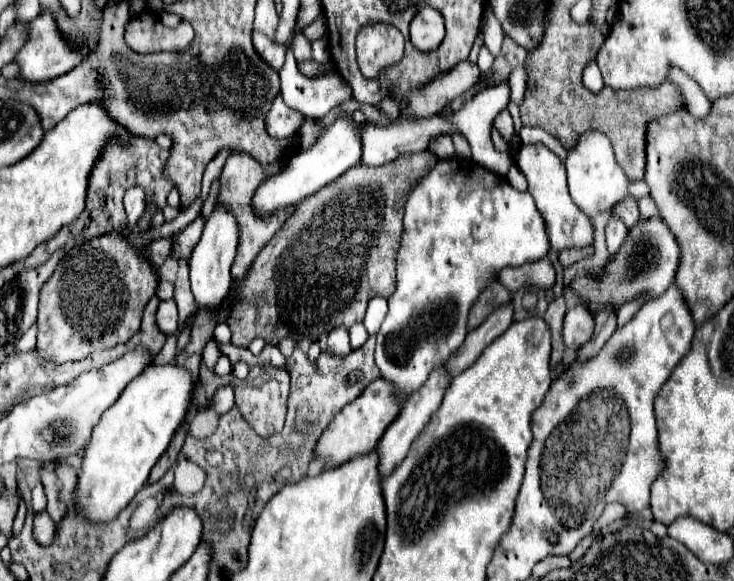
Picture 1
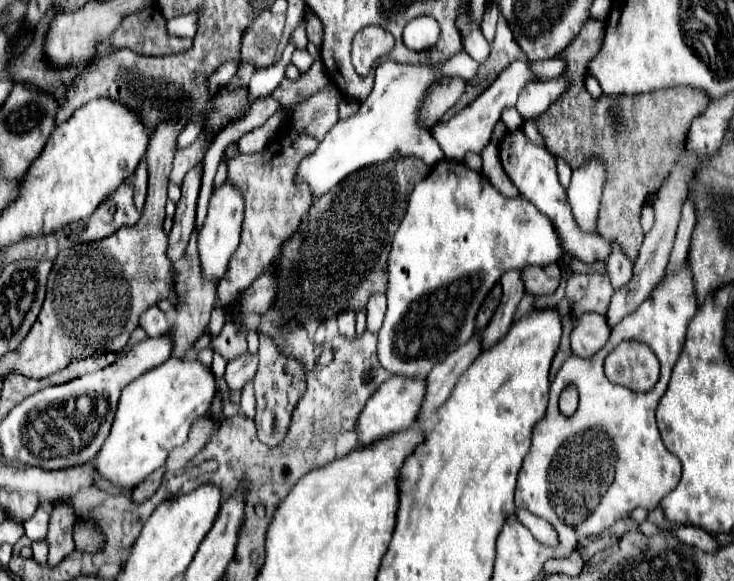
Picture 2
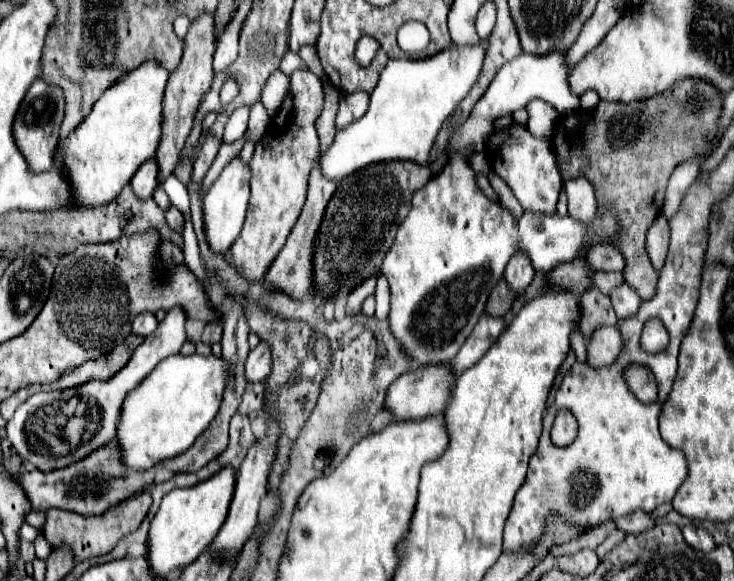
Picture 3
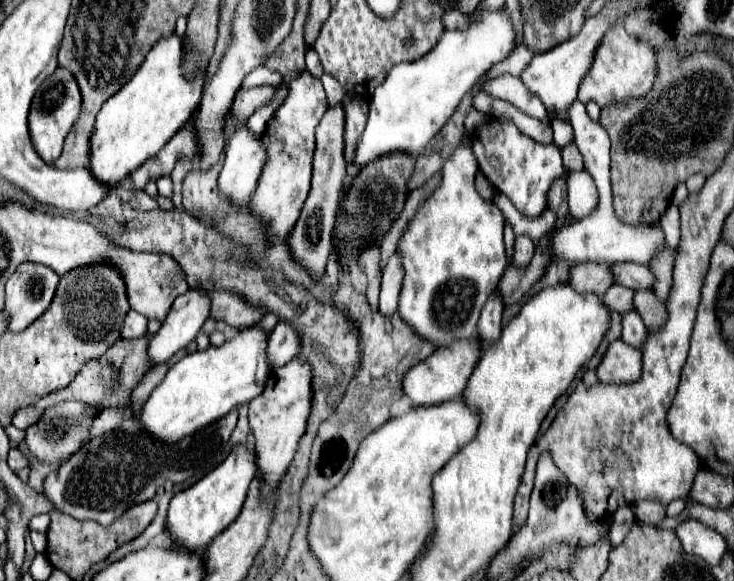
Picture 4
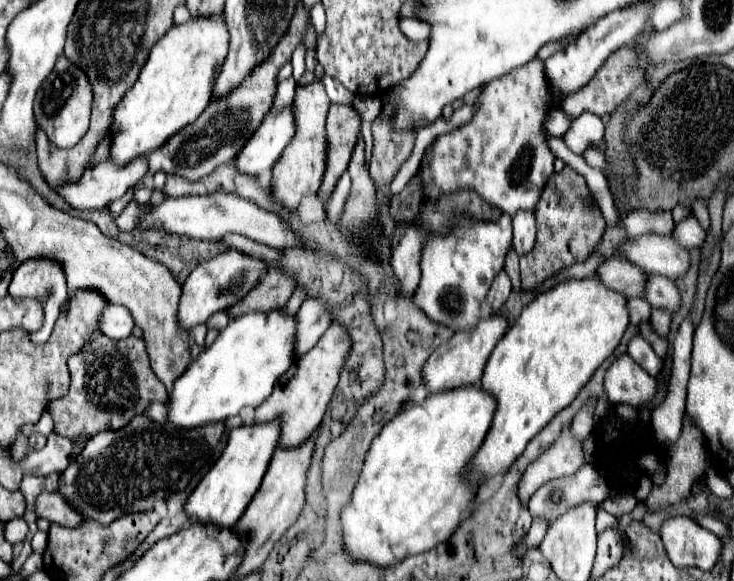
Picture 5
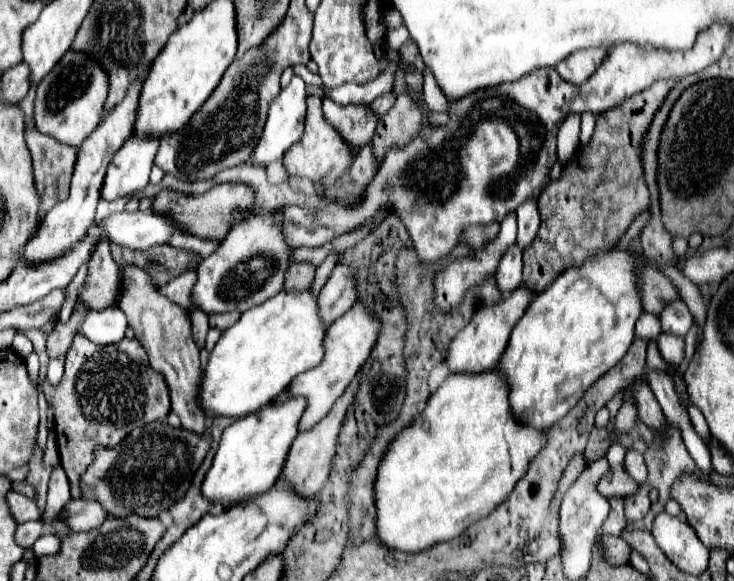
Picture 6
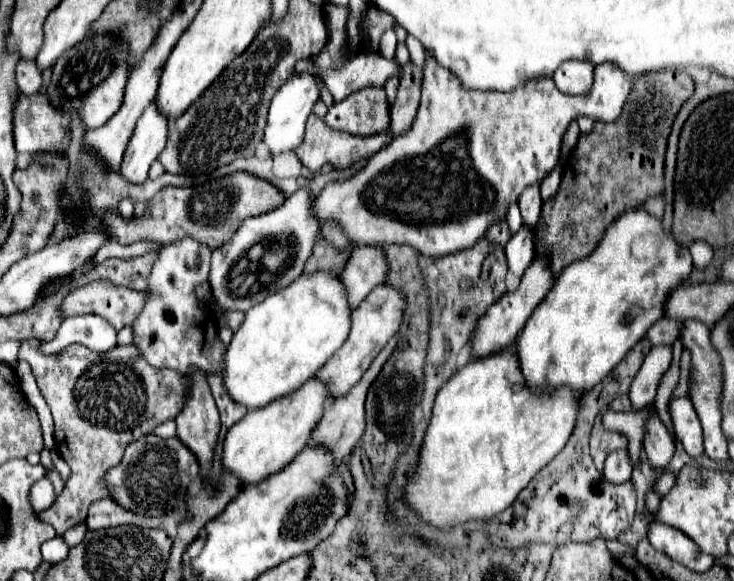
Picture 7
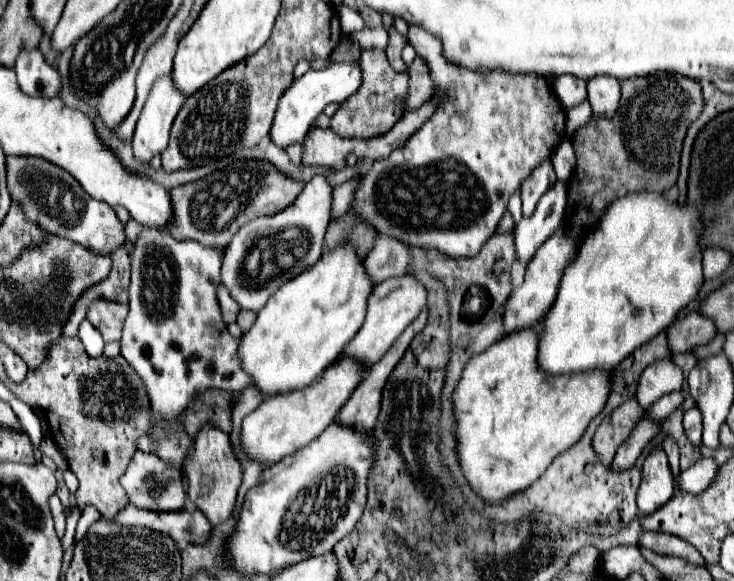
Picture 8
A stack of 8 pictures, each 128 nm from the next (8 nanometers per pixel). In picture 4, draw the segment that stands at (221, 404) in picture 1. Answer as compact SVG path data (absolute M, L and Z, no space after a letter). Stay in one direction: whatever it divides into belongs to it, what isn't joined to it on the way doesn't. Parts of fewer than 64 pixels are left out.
M280 322L270 332L270 342L268 342L268 356L272 360L272 368L280 368L286 362L294 360L300 354L300 348L302 348L302 338L296 332L296 328L290 322Z

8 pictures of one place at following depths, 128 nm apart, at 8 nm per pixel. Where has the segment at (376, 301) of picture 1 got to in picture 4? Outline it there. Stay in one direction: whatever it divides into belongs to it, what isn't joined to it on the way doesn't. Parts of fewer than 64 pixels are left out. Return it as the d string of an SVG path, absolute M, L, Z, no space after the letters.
M392 254L388 264L382 270L382 290L380 290L380 312L390 316L398 308L400 284L404 278L404 266L400 264L400 254Z

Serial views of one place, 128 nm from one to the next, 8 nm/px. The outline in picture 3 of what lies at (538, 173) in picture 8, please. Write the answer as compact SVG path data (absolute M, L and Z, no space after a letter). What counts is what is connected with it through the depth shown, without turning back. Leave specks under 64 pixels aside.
M516 252L516 256L512 256L512 260L506 266L504 278L510 284L512 290L516 292L524 292L528 288L528 284L534 278L534 268L532 262L528 260L528 256L524 256L524 252Z

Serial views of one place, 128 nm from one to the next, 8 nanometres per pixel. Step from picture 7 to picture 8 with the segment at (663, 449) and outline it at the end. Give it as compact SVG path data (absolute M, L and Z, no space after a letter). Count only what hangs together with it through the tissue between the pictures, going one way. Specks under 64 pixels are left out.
M656 448L644 462L642 484L638 488L640 514L652 514L662 508L674 496L674 478L668 466L668 458L662 448Z

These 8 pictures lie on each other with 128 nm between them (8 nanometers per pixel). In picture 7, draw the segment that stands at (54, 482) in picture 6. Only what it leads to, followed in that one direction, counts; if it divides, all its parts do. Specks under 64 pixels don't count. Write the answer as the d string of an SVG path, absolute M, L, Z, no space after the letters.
M52 448L50 450L50 453L55 469L58 471L62 479L64 479L64 481L67 481L71 473L68 464L65 462L62 456L60 456L60 453L58 450L56 450L56 448Z

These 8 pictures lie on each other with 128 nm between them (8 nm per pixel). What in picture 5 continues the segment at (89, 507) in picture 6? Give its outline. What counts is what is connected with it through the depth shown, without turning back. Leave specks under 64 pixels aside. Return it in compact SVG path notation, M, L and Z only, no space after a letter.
M44 492L38 496L38 502L36 502L36 512L38 516L46 518L46 520L54 520L58 524L64 524L64 526L74 526L76 524L84 524L84 516L80 516L80 512L76 512L68 500L64 500L58 492Z

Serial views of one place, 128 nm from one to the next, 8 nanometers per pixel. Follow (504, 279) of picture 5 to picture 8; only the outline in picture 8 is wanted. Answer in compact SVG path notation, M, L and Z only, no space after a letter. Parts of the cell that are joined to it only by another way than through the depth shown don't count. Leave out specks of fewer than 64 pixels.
M558 180L540 198L536 212L530 218L522 218L516 224L516 230L514 230L516 252L522 264L526 264L534 256L534 252L540 248L540 244L550 234L554 234L556 228L562 226L566 202L568 202L568 184Z

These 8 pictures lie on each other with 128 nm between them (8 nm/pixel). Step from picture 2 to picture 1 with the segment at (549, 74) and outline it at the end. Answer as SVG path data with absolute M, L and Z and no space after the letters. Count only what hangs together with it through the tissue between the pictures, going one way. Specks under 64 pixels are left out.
M520 66L520 68L514 68L512 74L510 74L510 88L512 88L512 102L520 104L524 100L524 90L526 90L526 66Z

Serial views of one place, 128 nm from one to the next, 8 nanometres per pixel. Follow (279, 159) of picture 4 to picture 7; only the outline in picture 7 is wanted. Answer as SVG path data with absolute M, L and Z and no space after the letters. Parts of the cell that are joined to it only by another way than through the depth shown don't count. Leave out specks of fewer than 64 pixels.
M310 116L308 118L308 124L306 124L306 136L304 136L304 142L300 144L300 148L296 148L296 156L300 158L300 162L310 170L310 172L320 172L322 166L326 162L334 164L338 170L344 170L348 166L352 166L354 162L362 160L362 158L370 158L376 150L384 148L386 144L392 142L392 134L390 132L382 132L382 134L376 134L376 136L368 136L368 138L362 138L362 136L352 136L352 134L346 134L346 132L338 132L338 130L332 130L328 128L318 116Z

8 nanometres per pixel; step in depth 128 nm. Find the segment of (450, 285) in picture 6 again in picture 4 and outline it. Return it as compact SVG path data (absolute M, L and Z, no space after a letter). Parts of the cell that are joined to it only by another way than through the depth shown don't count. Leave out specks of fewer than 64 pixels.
M464 144L456 148L442 168L440 188L420 206L418 214L398 242L398 252L402 254L406 270L398 312L422 338L432 340L438 348L446 348L454 340L472 338L476 334L480 310L506 270L506 250L502 240L504 216L494 202L486 202L478 196L474 188L476 172L478 164L470 146Z

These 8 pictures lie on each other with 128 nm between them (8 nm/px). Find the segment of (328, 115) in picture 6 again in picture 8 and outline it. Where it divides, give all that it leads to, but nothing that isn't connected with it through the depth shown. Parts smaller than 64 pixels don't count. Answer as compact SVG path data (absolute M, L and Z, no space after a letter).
M366 50L360 56L360 68L364 74L364 84L346 102L340 104L338 112L332 116L330 128L344 138L374 138L388 132L406 112L408 96L408 72L394 72L388 64L384 50Z

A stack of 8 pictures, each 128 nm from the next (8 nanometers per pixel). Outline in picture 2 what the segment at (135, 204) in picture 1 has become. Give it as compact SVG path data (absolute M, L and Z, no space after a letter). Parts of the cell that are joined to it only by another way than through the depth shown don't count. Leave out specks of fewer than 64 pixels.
M142 160L132 176L132 186L134 186L134 202L136 208L142 210L144 208L144 200L146 200L146 186L148 186L148 166Z

